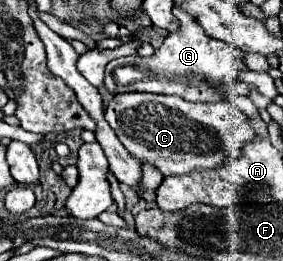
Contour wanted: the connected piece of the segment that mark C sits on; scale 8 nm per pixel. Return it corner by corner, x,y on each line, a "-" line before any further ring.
120,93
106,107
106,121
140,163
152,163
164,177
218,167
256,137
250,119
232,103
190,103
174,95

